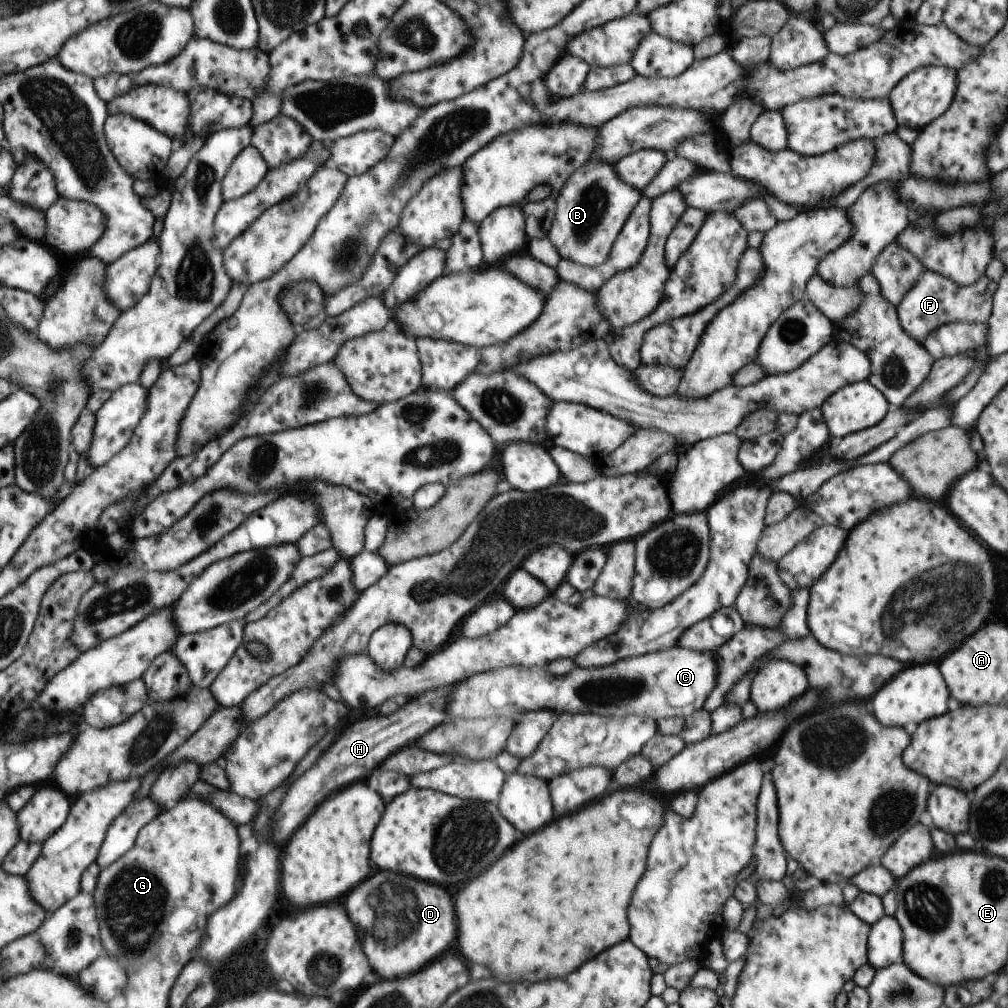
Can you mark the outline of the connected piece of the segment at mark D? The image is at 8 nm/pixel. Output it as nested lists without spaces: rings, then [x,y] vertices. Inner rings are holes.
[[[376,872],[374,876],[370,876],[366,882],[362,882],[360,886],[356,886],[348,896],[346,896],[346,912],[352,916],[354,924],[360,930],[360,938],[362,938],[362,950],[370,960],[372,971],[376,970],[382,978],[396,978],[396,976],[406,976],[406,974],[420,971],[430,962],[445,954],[448,946],[452,944],[452,940],[456,938],[456,918],[454,918],[454,904],[450,894],[430,882],[422,882],[416,878],[408,878],[402,874],[394,874],[394,872]],[[388,922],[394,924],[392,928],[386,926],[388,930],[388,940],[386,936],[382,938],[382,930],[380,926]]]

